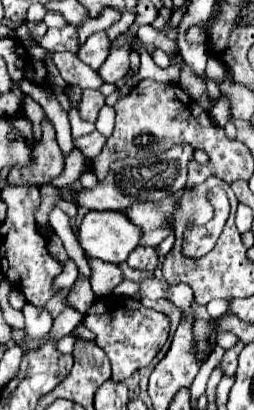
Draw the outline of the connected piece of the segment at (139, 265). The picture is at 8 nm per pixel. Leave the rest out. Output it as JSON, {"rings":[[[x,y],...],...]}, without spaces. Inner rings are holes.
{"rings":[[[139,246],[139,248],[135,248],[135,252],[131,252],[131,256],[127,258],[127,264],[135,270],[153,272],[157,266],[157,252],[155,252],[155,248]]]}

